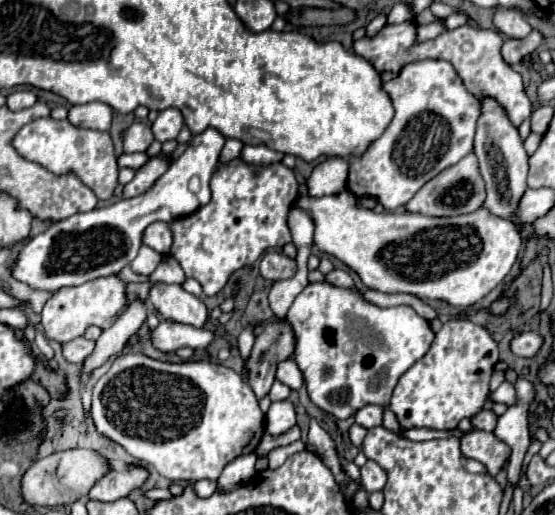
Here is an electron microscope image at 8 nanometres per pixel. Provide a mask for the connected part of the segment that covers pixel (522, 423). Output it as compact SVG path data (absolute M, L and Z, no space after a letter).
M518 378L514 386L518 392L518 402L498 418L498 426L494 434L496 438L500 438L512 448L512 456L508 462L508 480L516 484L524 454L530 446L530 426L526 416L528 416L530 404L534 402L534 390L532 390L532 384L524 378Z

